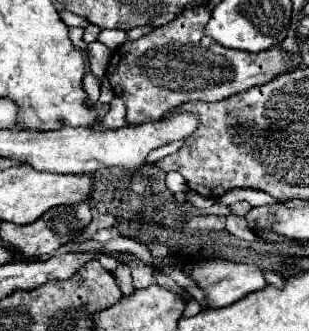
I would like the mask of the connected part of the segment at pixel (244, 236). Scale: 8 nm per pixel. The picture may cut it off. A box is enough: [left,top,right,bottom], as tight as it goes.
[226,213,264,242]

